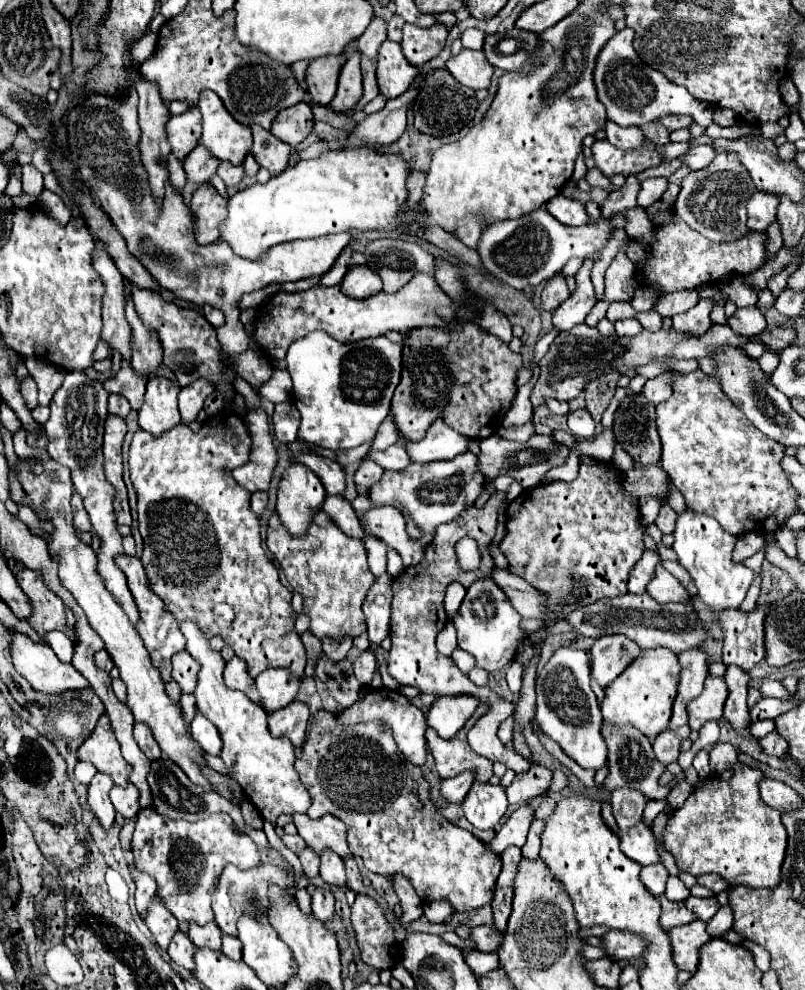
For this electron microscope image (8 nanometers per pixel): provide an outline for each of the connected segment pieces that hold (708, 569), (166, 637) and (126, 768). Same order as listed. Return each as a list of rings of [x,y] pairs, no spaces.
[[[686,511],[678,515],[676,519],[676,529],[674,529],[674,545],[672,549],[678,555],[678,563],[690,573],[698,597],[714,607],[714,609],[740,609],[752,581],[756,579],[756,571],[746,567],[744,563],[736,563],[732,559],[736,537],[728,535],[720,523],[708,515],[700,515],[694,511]]]
[[[122,553],[122,555],[116,557],[116,565],[118,565],[118,567],[122,569],[122,573],[126,575],[126,579],[128,579],[128,589],[132,591],[134,601],[136,601],[138,611],[140,611],[138,635],[142,637],[144,647],[148,649],[148,653],[150,653],[150,657],[152,657],[152,663],[154,663],[156,669],[162,673],[162,679],[164,679],[164,681],[170,681],[170,679],[172,679],[172,675],[170,675],[170,673],[172,673],[170,657],[172,657],[174,653],[178,653],[178,651],[184,651],[186,639],[184,639],[184,635],[180,633],[178,623],[176,623],[176,619],[174,619],[174,615],[168,611],[168,607],[164,605],[164,601],[160,601],[160,597],[150,589],[140,559]]]
[[[102,715],[90,733],[90,737],[78,747],[78,759],[92,763],[100,773],[112,777],[114,785],[126,787],[128,775],[132,767],[120,755],[120,745],[112,735],[112,727],[108,723],[108,715]]]

